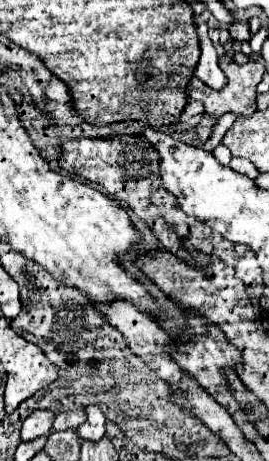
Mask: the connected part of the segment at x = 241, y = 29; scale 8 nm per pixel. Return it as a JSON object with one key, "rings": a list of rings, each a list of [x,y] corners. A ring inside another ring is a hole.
{"rings":[[[233,23],[233,25],[229,27],[229,33],[231,33],[231,37],[233,37],[233,39],[237,39],[237,41],[241,41],[241,43],[251,39],[249,23]]]}

